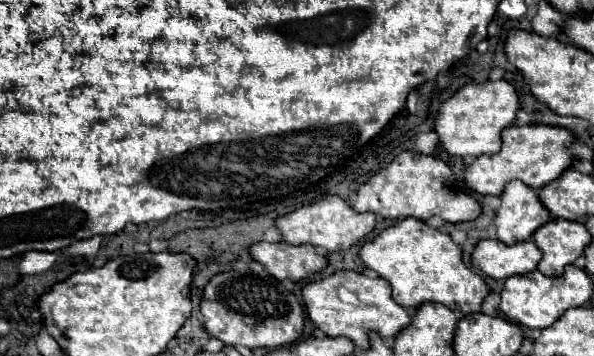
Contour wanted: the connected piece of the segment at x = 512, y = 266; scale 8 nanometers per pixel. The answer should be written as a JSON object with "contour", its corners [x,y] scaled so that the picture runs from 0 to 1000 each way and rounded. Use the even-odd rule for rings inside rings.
{"contour":[[[811,674],[805,680],[795,742],[818,775],[832,787],[852,787],[869,770],[889,770],[906,753],[912,708],[899,680],[848,685],[842,674]]]}

